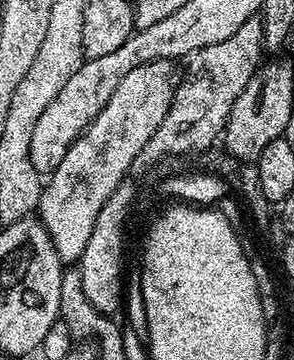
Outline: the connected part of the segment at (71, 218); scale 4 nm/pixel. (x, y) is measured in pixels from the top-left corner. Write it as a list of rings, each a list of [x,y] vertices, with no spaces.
[[[156,59],[132,69],[132,73],[128,73],[116,85],[112,97],[104,109],[100,109],[94,122],[86,126],[78,140],[68,149],[58,168],[45,180],[36,215],[50,234],[52,245],[63,264],[74,265],[81,260],[88,245],[88,237],[92,237],[92,225],[96,225],[96,217],[100,217],[100,209],[104,209],[104,201],[108,201],[108,197],[112,197],[114,190],[127,178],[130,166],[138,163],[138,154],[144,145],[148,145],[152,133],[160,129],[160,121],[164,121],[164,113],[168,113],[174,100],[174,91],[180,82],[177,66],[179,64],[173,59]]]

